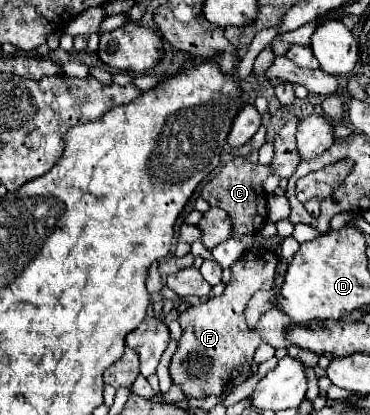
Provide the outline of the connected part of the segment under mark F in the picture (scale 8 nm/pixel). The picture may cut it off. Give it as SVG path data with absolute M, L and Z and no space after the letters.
M263 249L245 253L231 265L231 281L227 283L223 295L211 297L207 303L191 305L179 315L183 337L171 359L171 379L183 387L185 397L207 397L219 395L237 375L247 373L253 365L253 355L261 341L269 343L273 349L289 347L285 337L285 325L291 319L281 311L263 313L255 327L247 325L245 309L251 297L259 289L273 287L273 275L279 257L275 251Z

